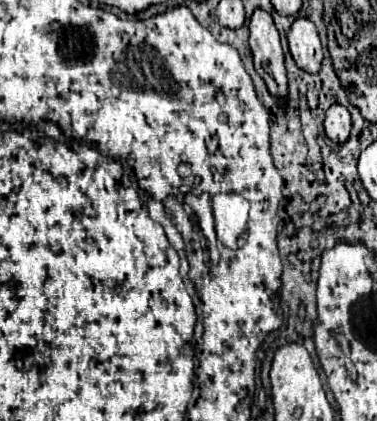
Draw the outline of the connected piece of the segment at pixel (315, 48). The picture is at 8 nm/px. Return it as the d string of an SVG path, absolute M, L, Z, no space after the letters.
M298 17L288 31L288 45L296 65L308 73L318 73L322 63L322 45L310 19Z

